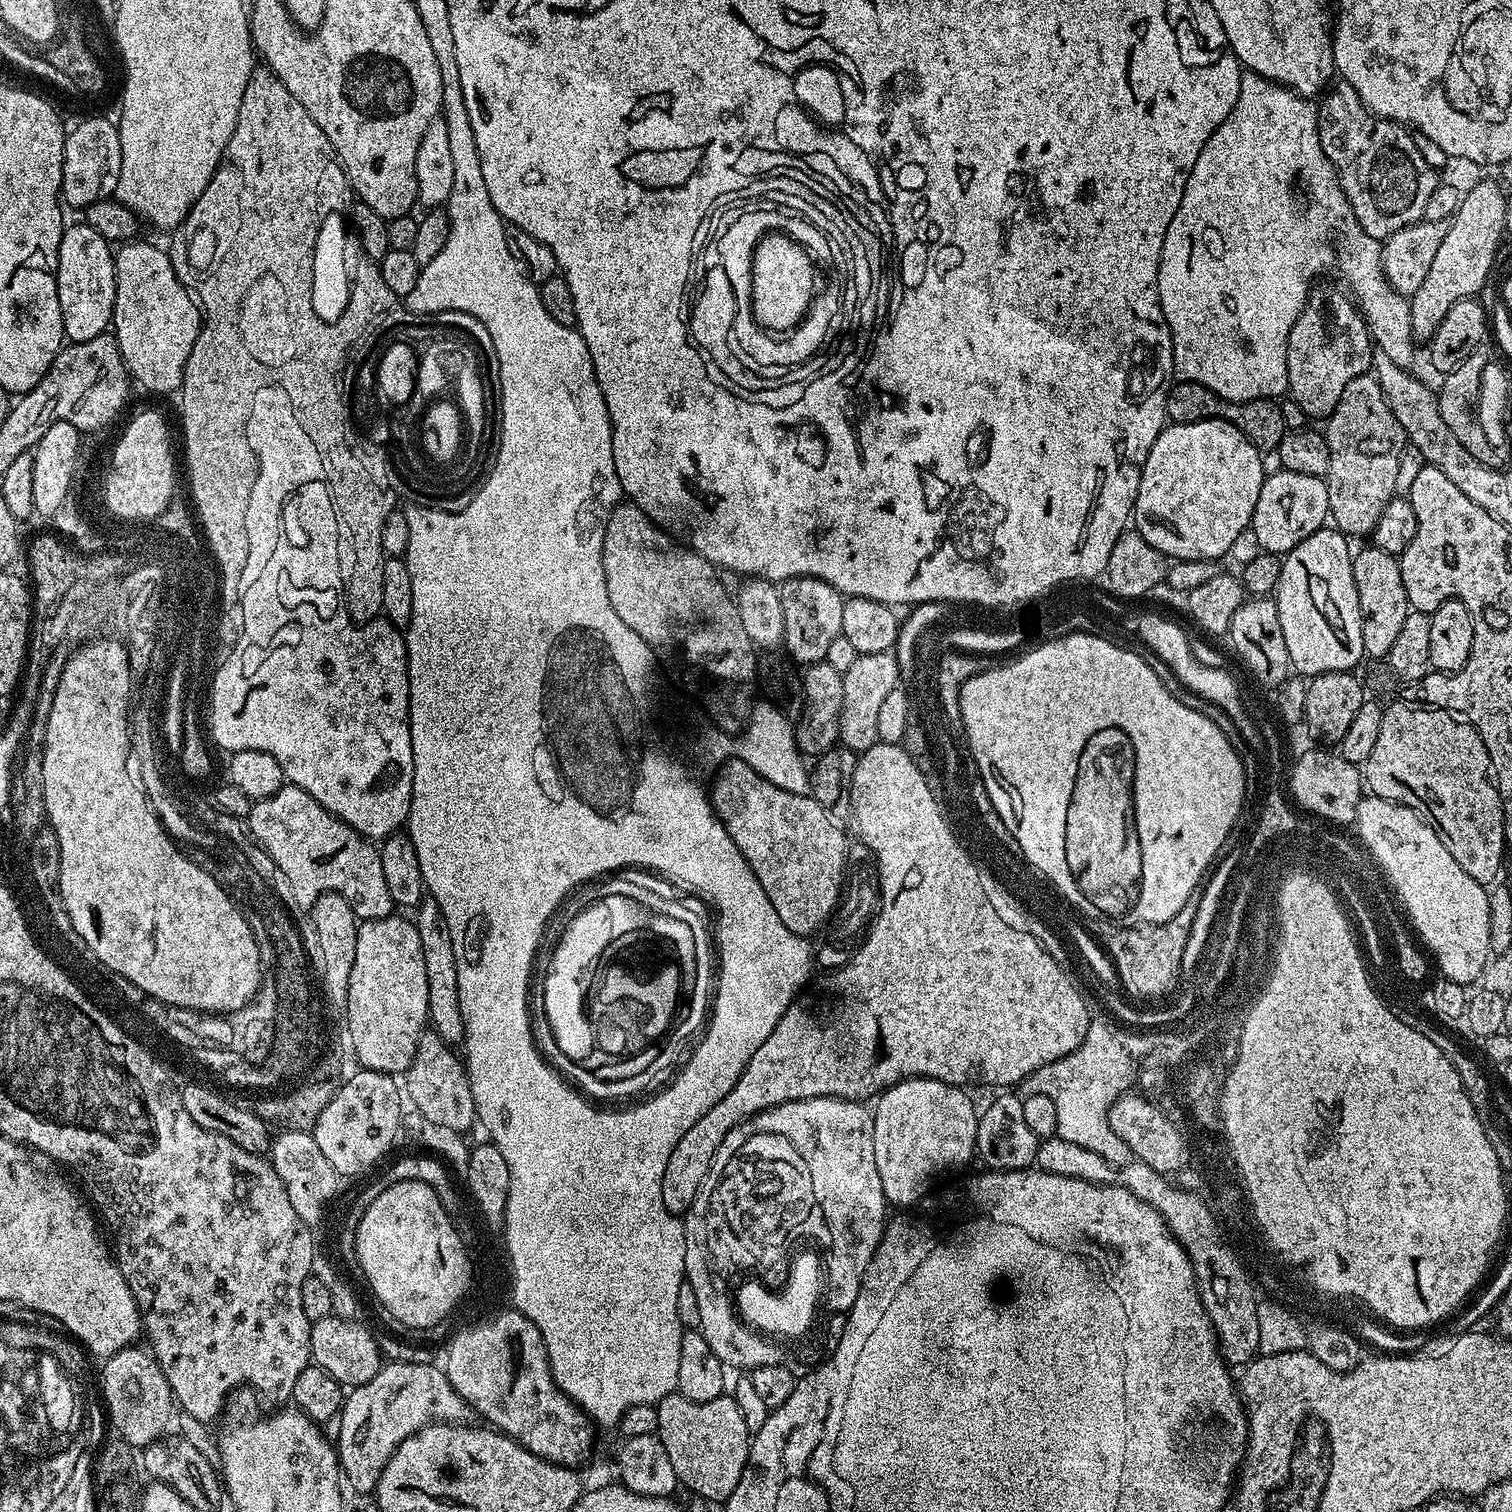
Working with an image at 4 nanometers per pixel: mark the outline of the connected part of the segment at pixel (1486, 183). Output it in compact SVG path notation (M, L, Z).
M1495 179L1492 180L1480 180L1469 192L1463 193L1459 206L1450 217L1446 238L1442 238L1442 246L1438 246L1438 255L1434 257L1422 286L1418 286L1410 298L1412 335L1417 341L1431 340L1450 306L1459 300L1479 297L1492 272L1492 263L1500 248L1500 235L1504 236L1506 232L1507 204L1505 189Z

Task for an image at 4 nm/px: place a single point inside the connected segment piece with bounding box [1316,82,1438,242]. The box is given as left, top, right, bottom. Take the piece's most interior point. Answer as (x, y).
(1386, 181)

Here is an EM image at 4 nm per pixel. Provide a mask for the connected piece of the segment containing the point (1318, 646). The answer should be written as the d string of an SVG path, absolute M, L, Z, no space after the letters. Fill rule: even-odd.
M1335 526L1319 528L1310 538L1298 542L1282 560L1282 574L1274 599L1278 606L1278 622L1282 622L1282 638L1286 638L1288 662L1301 677L1311 678L1327 672L1352 672L1364 656L1362 618L1358 606L1358 586L1354 586L1353 549L1348 549L1349 537Z

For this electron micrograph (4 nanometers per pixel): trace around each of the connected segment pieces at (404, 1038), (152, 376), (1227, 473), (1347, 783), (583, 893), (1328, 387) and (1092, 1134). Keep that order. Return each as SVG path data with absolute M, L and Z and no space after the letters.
M393 914L386 918L363 921L358 927L358 946L354 946L354 966L350 970L350 986L348 987L348 1040L350 1049L357 1056L357 1062L361 1069L369 1072L387 1072L389 1074L407 1073L408 1067L412 1065L414 1054L418 1050L420 1037L426 1031L428 1018L428 983L426 982L426 958L422 958L422 938L418 938L418 930L411 919L403 920L400 914Z
M140 239L121 243L115 249L116 293L110 328L128 367L129 377L152 392L175 393L184 383L184 367L194 350L194 342L202 327L201 312L193 293L185 288L178 278L171 255L165 249L163 252L162 249Z
M1203 420L1189 424L1169 423L1158 434L1144 463L1136 495L1134 528L1166 558L1220 560L1227 557L1238 534L1252 523L1254 506L1264 485L1262 453L1230 422Z
M1320 750L1324 752L1304 752L1296 760L1296 765L1291 765L1290 774L1292 770L1292 792L1290 796L1297 804L1300 803L1302 807L1308 812L1313 812L1316 816L1321 816L1324 820L1329 820L1333 825L1338 822L1350 822L1356 818L1356 808L1360 805L1362 799L1362 772L1359 767L1350 762L1346 762L1332 750Z
M595 880L581 884L578 888L572 888L572 894L564 897L563 907L559 909L559 913L555 916L552 935L546 940L544 940L544 924L540 924L540 932L536 932L536 944L532 944L532 956L528 956L528 972L532 972L532 976L536 976L536 979L528 980L528 984L524 984L524 988L531 988L530 993L532 993L532 996L528 1002L534 1016L538 1018L538 1022L536 1023L536 1036L540 1036L540 1044L544 1044L544 1048L548 1048L548 1052L552 1052L552 1060L560 1060L560 1064L572 1064L572 1072L576 1072L576 1076L584 1076L589 1082L594 1079L598 1056L592 1056L592 1060L588 1060L583 1064L582 1062L578 1062L574 1056L556 1050L556 1046L554 1046L554 1042L552 1042L552 1038L550 1038L550 1032L554 1034L554 1026L552 1026L552 1020L549 1020L546 1014L544 978L546 978L550 966L552 966L552 955L558 954L558 950L560 950L560 946L562 946L562 942L564 942L564 936L566 936L566 932L570 930L570 926L572 926L584 912L588 912L588 908L594 908L594 906L598 906L598 902L604 902L606 887L607 885L603 881Z
M1313 287L1286 342L1288 392L1293 402L1302 406L1305 417L1311 419L1313 416L1323 421L1331 416L1347 384L1372 368L1374 341L1359 307L1345 296L1336 288Z
M1088 1025L1086 1038L1070 1054L1034 1070L1022 1081L1024 1096L1046 1094L1058 1113L1056 1135L1066 1138L1066 1142L1075 1142L1078 1146L1086 1146L1086 1150L1094 1150L1101 1158L1106 1158L1117 1168L1126 1166L1132 1159L1130 1146L1122 1142L1122 1138L1110 1130L1104 1120L1104 1108L1110 1106L1112 1095L1120 1092L1120 1087L1127 1084L1128 1073L1123 1066L1123 1056L1119 1053L1112 1037L1096 1026Z

